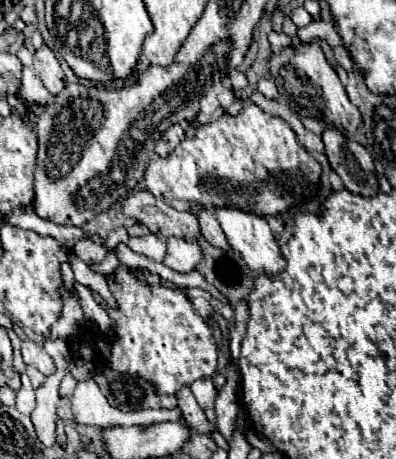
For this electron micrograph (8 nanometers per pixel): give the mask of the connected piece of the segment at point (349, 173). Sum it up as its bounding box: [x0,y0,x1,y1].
[321,128,379,196]

